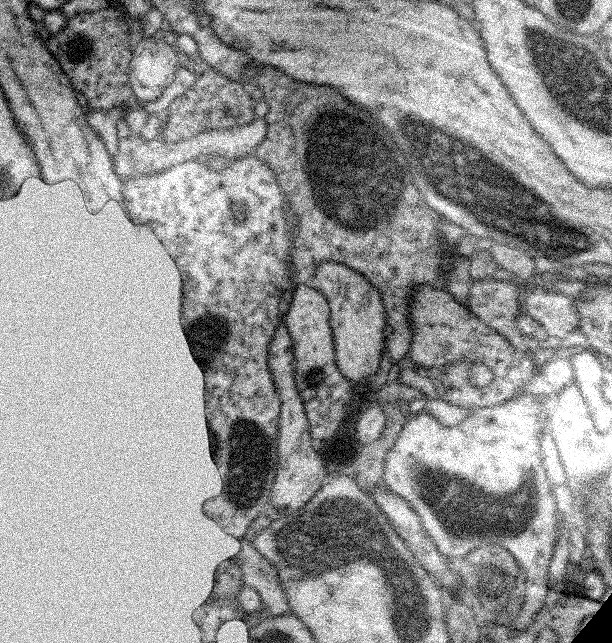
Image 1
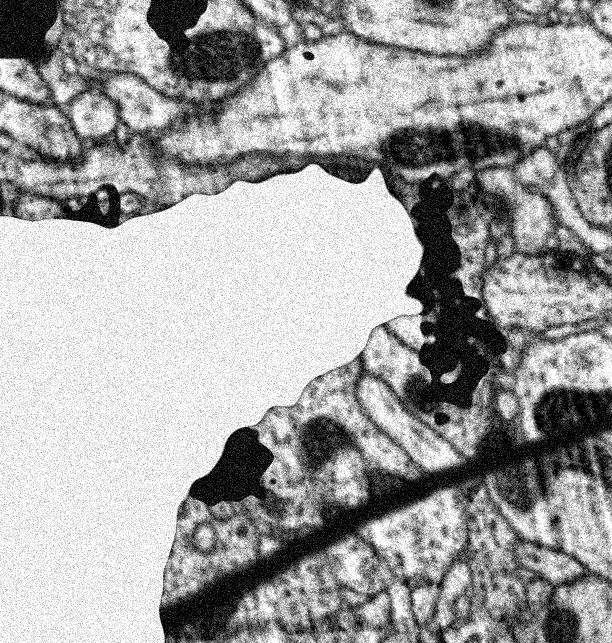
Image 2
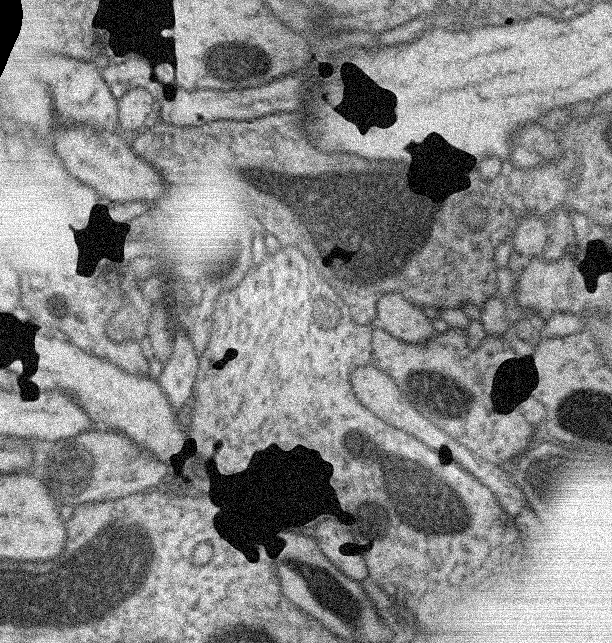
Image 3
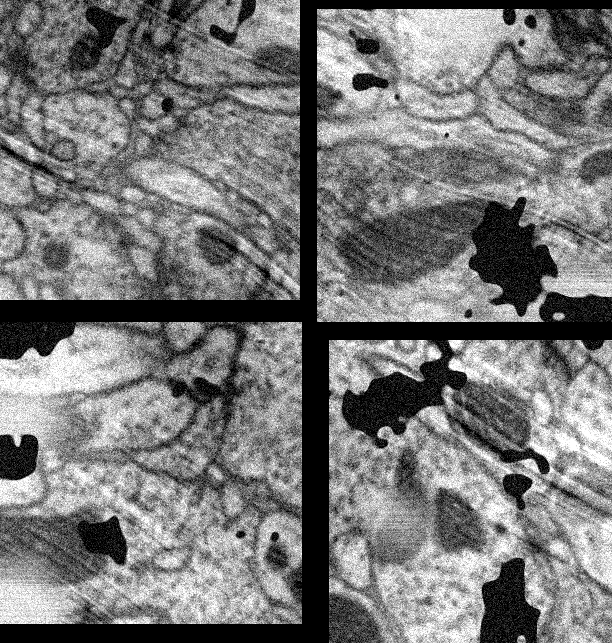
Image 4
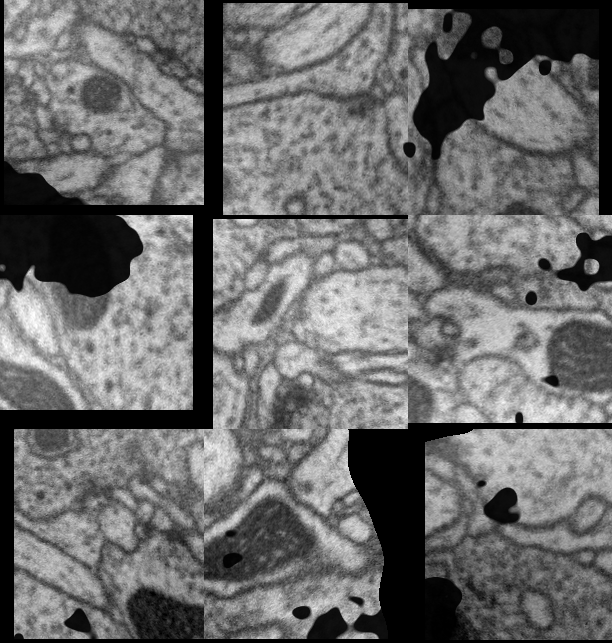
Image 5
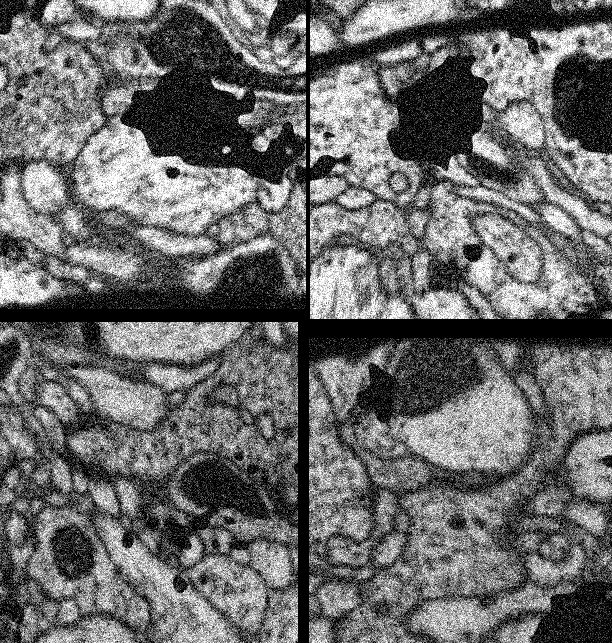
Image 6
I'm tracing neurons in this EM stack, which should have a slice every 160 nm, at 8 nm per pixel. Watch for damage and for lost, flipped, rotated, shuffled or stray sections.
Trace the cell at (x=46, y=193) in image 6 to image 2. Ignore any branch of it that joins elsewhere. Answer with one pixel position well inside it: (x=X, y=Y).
(x=532, y=217)

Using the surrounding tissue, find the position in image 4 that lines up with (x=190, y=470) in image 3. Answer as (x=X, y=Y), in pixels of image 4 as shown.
(x=196, y=434)

